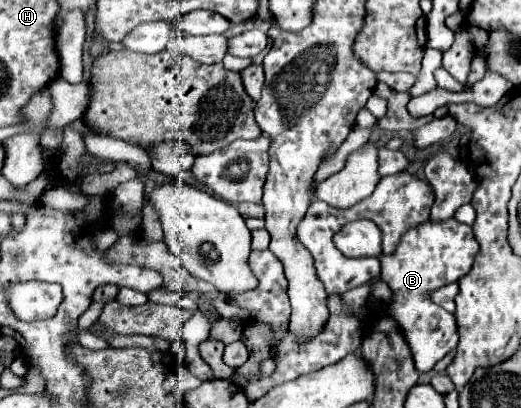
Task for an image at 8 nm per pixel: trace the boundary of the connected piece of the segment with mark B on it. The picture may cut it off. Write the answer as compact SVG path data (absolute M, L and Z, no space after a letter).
M427 221L409 229L393 255L381 257L381 279L393 291L389 301L395 301L395 321L405 337L419 373L429 373L433 365L443 359L457 345L455 317L431 301L433 287L459 281L469 273L473 259L479 251L471 225L449 221Z

